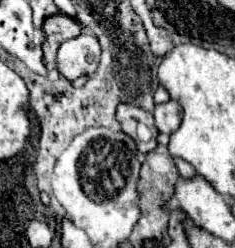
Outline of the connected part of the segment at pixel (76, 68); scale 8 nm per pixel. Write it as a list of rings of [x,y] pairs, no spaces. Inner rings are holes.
[[[89,34],[75,36],[73,40],[65,40],[57,52],[57,70],[69,80],[77,80],[79,76],[91,76],[97,70],[101,56],[99,40]]]

